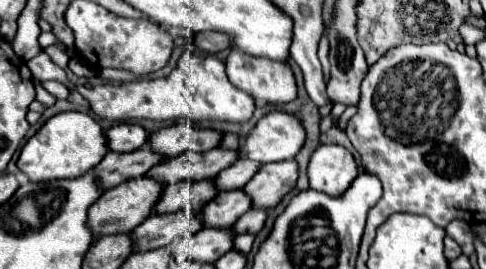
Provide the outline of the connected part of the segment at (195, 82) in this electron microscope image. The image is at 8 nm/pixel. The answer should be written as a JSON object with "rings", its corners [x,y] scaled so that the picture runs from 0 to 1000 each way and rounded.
{"rings":[[[403,178],[379,186],[362,253],[342,290],[321,297],[280,297],[280,305],[251,305],[251,312],[214,312],[214,320],[150,316],[132,257],[115,242],[86,186],[78,208],[56,227],[66,286],[84,301],[117,297],[138,320],[140,335],[165,342],[189,394],[189,409],[218,446],[362,446],[362,439],[391,439],[407,446],[453,446],[453,454],[506,454],[523,424],[523,364],[502,342],[486,335],[465,283],[461,230],[453,230],[440,201],[412,193]]]}

